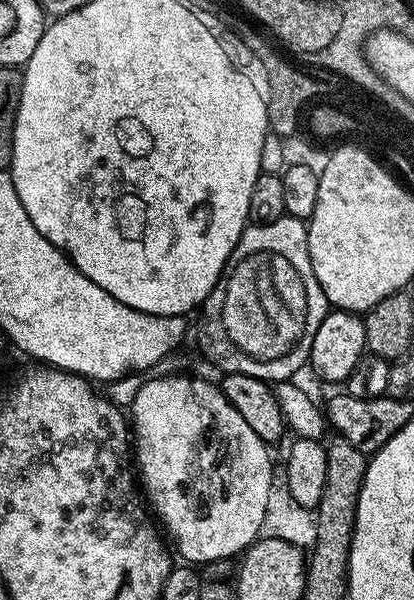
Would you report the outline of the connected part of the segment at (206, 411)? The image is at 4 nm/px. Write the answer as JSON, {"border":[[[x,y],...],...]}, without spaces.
{"border":[[[185,372],[145,380],[134,398],[131,413],[135,466],[141,469],[139,482],[144,497],[155,514],[157,509],[156,517],[165,521],[178,552],[185,557],[182,559],[189,564],[204,564],[220,557],[234,557],[238,553],[237,538],[254,537],[257,506],[265,502],[265,458],[251,424],[239,416],[220,385],[212,386],[205,378],[188,378]]]}

